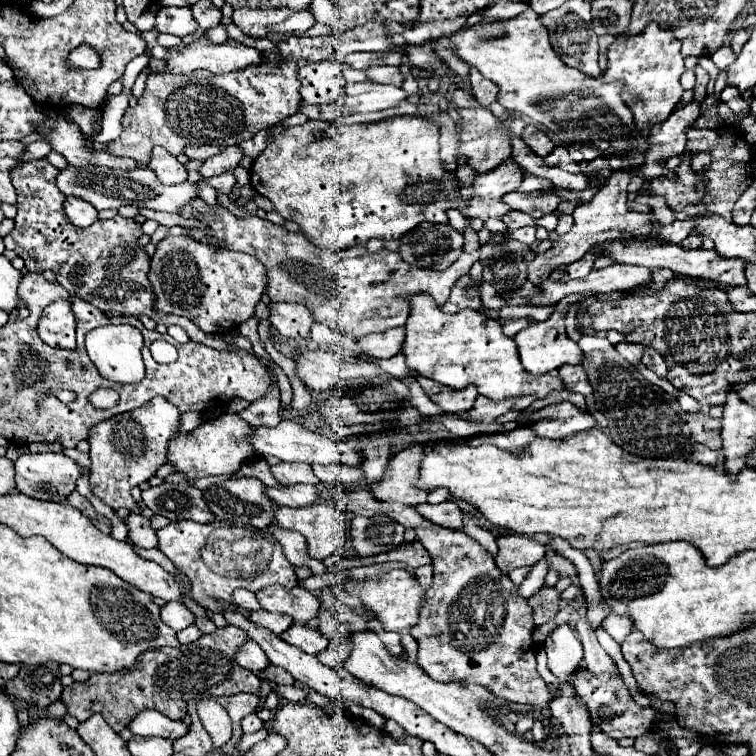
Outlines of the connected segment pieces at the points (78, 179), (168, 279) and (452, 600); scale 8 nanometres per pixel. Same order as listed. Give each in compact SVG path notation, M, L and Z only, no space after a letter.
M68 166L66 170L60 172L58 176L58 188L66 196L80 196L88 200L96 210L104 208L114 208L118 210L120 206L138 206L138 208L152 208L160 212L182 212L182 206L186 202L198 198L196 192L197 184L192 184L186 180L178 186L166 186L160 184L158 178L154 178L154 172L150 168L136 168L136 170L110 170L110 168L98 168L98 166L86 166L86 168L76 168Z
M168 236L158 242L148 278L156 294L156 310L190 318L198 328L214 334L234 332L246 322L266 286L266 270L254 256L214 250L188 236Z
M344 486L330 488L330 496L334 498L336 506L342 510L352 510L362 516L384 514L394 522L402 524L404 528L412 528L418 536L418 542L428 550L434 566L434 582L426 590L426 602L420 610L420 622L412 628L412 636L418 642L418 664L420 668L436 682L464 682L464 684L480 684L488 688L492 694L506 702L530 704L538 708L548 708L550 690L546 682L536 672L536 658L534 658L534 642L532 642L532 608L524 598L518 596L516 586L512 580L502 574L494 562L494 558L470 536L460 530L450 530L436 526L416 514L410 506L398 502L376 502L366 490L346 490Z

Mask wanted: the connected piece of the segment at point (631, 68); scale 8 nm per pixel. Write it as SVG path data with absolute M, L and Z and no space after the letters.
M650 22L644 32L634 36L616 36L608 48L608 70L604 72L606 82L624 80L624 102L630 106L636 126L640 130L664 122L680 102L684 88L680 76L684 72L684 56L680 42L672 28L662 28Z

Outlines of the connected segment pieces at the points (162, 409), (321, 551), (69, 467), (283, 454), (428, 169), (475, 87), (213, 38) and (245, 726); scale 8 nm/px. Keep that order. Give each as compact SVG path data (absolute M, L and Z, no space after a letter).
M154 396L146 406L134 408L126 414L118 414L110 420L96 424L90 430L90 486L92 494L108 504L112 510L126 508L134 514L140 514L140 506L130 496L134 486L148 482L150 476L168 460L168 444L174 436L180 434L180 410L166 402L166 398Z
M314 504L306 508L278 506L276 526L296 530L306 538L310 558L324 560L346 544L345 514L332 504Z
M22 454L16 462L16 484L18 492L38 498L38 500L50 500L50 502L60 502L68 498L76 490L76 482L82 476L80 464L76 464L72 458L64 454Z
M282 420L276 428L258 426L250 438L254 450L262 456L276 456L284 462L306 462L306 464L346 464L346 466L362 466L364 456L356 450L348 448L344 442L334 442L330 436L318 434L314 430L304 428L298 422Z
M398 116L394 120L380 120L380 122L370 122L370 124L354 124L354 126L336 126L336 124L330 124L330 122L322 122L322 120L308 120L306 124L302 126L292 126L288 128L284 134L280 134L278 138L270 140L266 150L254 160L254 166L250 168L250 184L252 188L266 196L268 200L272 200L276 212L286 218L286 220L292 220L296 222L302 232L306 234L306 238L310 238L314 244L322 246L322 248L328 248L328 250L346 250L354 244L364 244L368 242L370 238L384 238L384 240L398 240L402 234L406 234L410 228L422 224L424 220L426 222L448 222L448 208L456 208L460 210L468 220L474 220L474 218L480 218L482 222L488 220L488 218L502 218L504 214L510 212L510 206L506 206L502 202L502 198L494 198L494 196L474 196L472 200L462 200L458 198L458 194L454 192L448 192L450 186L450 178L456 178L454 172L448 172L440 160L440 144L438 144L438 124L432 120L432 118L426 118L426 116Z
M470 68L470 84L472 84L472 94L476 96L476 100L482 106L488 106L490 102L496 100L498 94L498 86L486 78L482 78L482 74L478 74L478 70Z
M220 24L220 26L216 26L216 28L210 28L210 30L206 30L206 34L204 34L204 40L208 40L208 42L214 42L214 44L222 44L222 42L228 42L230 38L228 38L226 26L224 26L224 24Z
M248 714L244 720L242 720L242 730L248 734L248 732L256 732L264 726L264 722L258 718L258 714Z

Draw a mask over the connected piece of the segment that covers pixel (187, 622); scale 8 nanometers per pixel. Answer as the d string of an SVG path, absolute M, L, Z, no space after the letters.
M168 602L168 604L160 610L160 616L162 616L162 620L164 620L170 628L174 628L176 632L192 626L194 620L196 620L194 614L192 614L184 604L180 604L180 602Z

